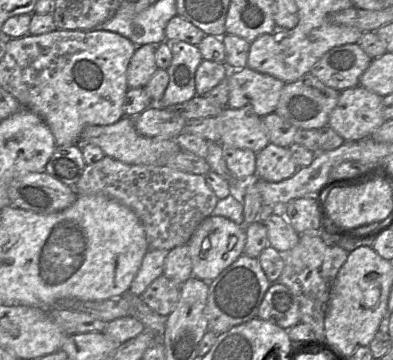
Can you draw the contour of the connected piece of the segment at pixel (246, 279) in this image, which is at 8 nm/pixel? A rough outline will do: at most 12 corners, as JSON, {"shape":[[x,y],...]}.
{"shape":[[242,254],[208,282],[208,330],[255,317],[271,285]]}

